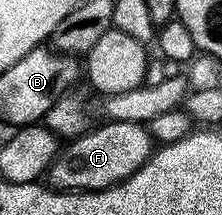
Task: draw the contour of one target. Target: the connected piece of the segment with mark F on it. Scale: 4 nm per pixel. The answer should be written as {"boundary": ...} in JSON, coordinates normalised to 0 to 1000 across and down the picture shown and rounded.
{"boundary":[[[545,558],[464,572],[437,572],[284,674],[207,805],[212,851],[239,879],[437,893],[586,828],[685,730],[694,647],[653,581]]]}

